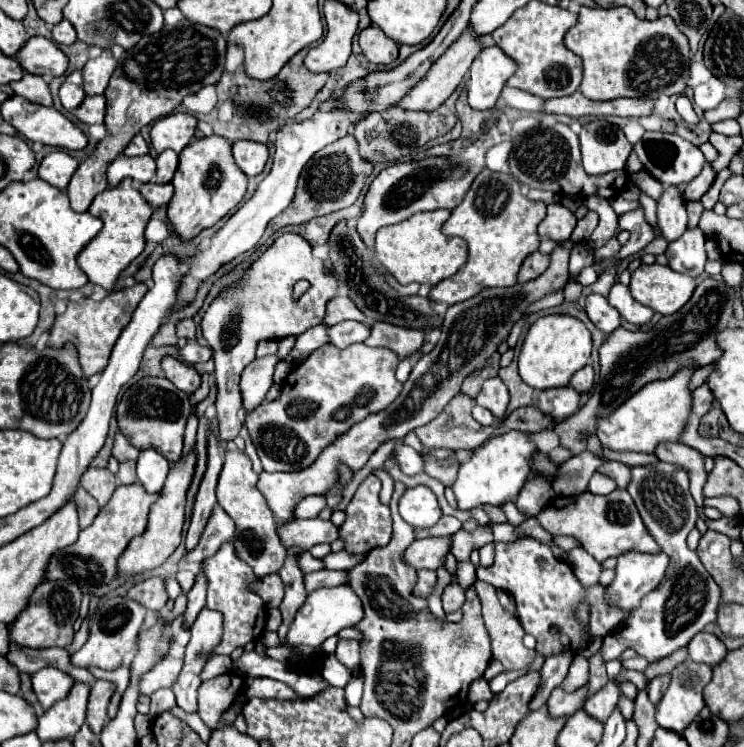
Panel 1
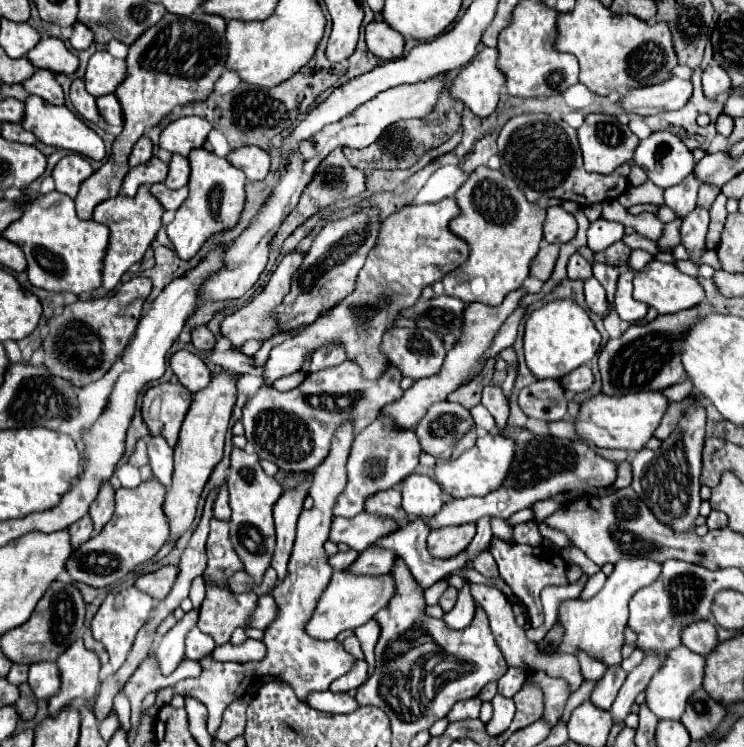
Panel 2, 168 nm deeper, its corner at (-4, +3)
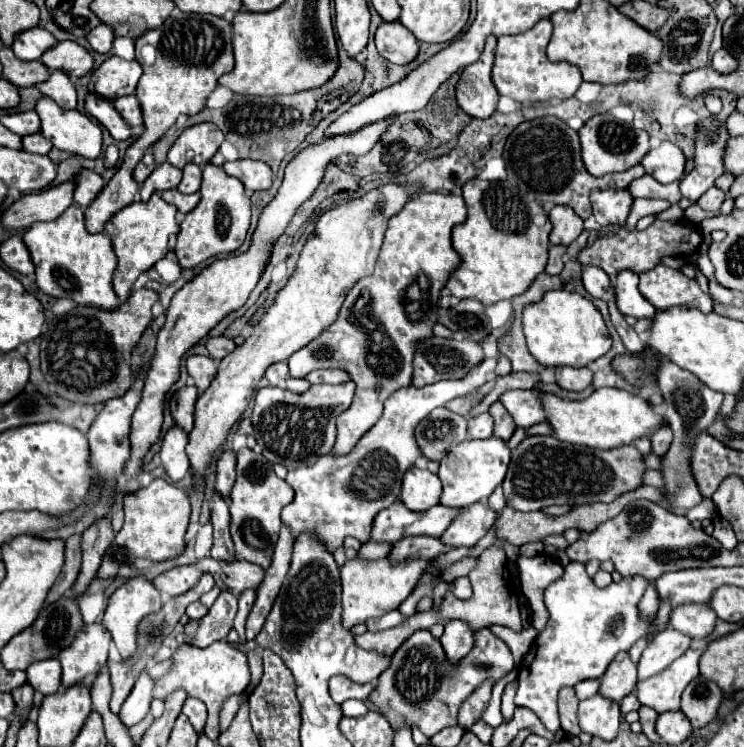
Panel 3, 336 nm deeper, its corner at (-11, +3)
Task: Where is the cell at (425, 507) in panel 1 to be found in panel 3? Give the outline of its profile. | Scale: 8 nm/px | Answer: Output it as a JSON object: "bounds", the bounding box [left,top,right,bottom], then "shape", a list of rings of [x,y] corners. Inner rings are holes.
{"bounds":[401,467,441,511],"shape":[[[411,467],[403,477],[401,501],[411,511],[427,511],[439,503],[441,481],[429,469]]]}

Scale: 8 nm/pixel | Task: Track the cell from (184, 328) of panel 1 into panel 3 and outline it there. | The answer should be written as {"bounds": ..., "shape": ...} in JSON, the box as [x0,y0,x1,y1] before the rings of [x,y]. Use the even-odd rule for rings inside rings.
{"bounds":[207,337,235,361],"shape":[[[213,337],[207,341],[207,349],[213,359],[221,361],[225,355],[229,355],[235,349],[235,343],[233,339],[227,339],[227,337]]]}

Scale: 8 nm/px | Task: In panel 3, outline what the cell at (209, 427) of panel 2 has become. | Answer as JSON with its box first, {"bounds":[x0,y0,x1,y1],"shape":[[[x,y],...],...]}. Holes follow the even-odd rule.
{"bounds":[187,183,419,479],"shape":[[[387,183],[321,215],[315,231],[307,237],[301,249],[301,257],[293,275],[277,293],[273,305],[265,311],[259,325],[253,327],[253,333],[245,339],[245,343],[235,347],[235,351],[219,363],[215,381],[197,401],[195,427],[189,433],[187,445],[187,455],[195,479],[205,477],[213,451],[223,445],[229,429],[247,409],[267,367],[279,361],[287,361],[291,353],[305,347],[337,319],[351,285],[355,285],[355,281],[361,277],[373,273],[389,217],[399,213],[403,205],[419,193],[419,185]]]}

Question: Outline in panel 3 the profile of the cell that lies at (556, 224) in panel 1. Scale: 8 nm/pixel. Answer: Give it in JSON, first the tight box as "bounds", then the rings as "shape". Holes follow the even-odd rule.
{"bounds":[549,205,583,245],"shape":[[[555,205],[549,213],[549,221],[553,231],[549,235],[551,245],[571,245],[583,231],[583,219],[571,209],[563,205]]]}

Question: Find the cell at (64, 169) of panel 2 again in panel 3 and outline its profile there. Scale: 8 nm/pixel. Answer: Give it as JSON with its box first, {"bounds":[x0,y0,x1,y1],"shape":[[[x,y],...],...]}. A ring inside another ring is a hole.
{"bounds":[75,169,105,209],"shape":[[[83,169],[83,171],[77,175],[75,203],[85,209],[85,207],[91,205],[91,201],[101,193],[103,187],[105,187],[105,181],[103,181],[101,175],[97,175],[97,173],[89,171],[89,169]]]}

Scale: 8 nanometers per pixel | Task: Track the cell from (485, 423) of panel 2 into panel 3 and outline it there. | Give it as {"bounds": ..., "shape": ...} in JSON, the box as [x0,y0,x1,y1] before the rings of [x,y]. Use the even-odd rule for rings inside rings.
{"bounds":[467,413,493,439],"shape":[[[489,413],[477,415],[477,417],[467,417],[467,431],[471,439],[489,439],[493,435],[493,421]]]}

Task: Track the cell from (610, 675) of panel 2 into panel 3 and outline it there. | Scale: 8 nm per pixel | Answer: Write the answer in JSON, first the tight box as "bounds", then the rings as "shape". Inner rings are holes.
{"bounds":[599,653,637,703],"shape":[[[619,653],[615,661],[607,667],[607,673],[601,677],[599,693],[611,701],[621,703],[621,699],[633,691],[637,685],[637,663],[631,661],[629,653]]]}

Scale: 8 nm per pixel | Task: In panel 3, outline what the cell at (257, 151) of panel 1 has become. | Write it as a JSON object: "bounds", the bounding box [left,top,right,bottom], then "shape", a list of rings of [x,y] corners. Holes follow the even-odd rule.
{"bounds":[223,159,273,191],"shape":[[[239,159],[233,163],[225,163],[223,169],[231,177],[237,177],[239,181],[243,181],[247,191],[263,191],[263,189],[269,189],[273,183],[273,171],[263,161]]]}

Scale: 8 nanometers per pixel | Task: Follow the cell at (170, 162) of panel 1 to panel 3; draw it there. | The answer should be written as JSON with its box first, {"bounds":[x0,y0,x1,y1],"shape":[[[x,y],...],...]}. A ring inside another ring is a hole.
{"bounds":[179,163,201,193],"shape":[[[191,163],[183,169],[183,179],[179,183],[179,191],[181,193],[197,193],[201,187],[201,167]]]}

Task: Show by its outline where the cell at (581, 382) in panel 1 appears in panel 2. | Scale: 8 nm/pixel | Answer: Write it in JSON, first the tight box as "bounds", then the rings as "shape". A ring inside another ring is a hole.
{"bounds":[560,365,594,393],"shape":[[[582,365],[582,367],[574,369],[572,373],[568,373],[568,375],[564,375],[564,377],[560,379],[562,387],[564,387],[566,391],[570,391],[570,393],[588,391],[588,389],[592,387],[592,381],[594,381],[594,375],[592,375],[592,371],[590,371],[588,365]]]}

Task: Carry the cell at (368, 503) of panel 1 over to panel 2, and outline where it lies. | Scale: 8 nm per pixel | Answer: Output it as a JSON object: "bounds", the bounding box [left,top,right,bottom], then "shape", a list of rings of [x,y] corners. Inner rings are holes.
{"bounds":[364,489,410,529],"shape":[[[386,489],[386,491],[380,491],[380,493],[372,495],[366,501],[364,511],[372,513],[372,515],[378,515],[378,517],[388,517],[388,519],[396,521],[398,529],[402,529],[410,521],[408,515],[404,513],[402,505],[400,505],[400,491],[396,491],[396,489]]]}

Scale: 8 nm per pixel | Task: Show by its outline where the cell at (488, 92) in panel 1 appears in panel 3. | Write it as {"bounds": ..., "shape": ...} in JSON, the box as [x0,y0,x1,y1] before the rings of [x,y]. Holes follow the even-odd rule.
{"bounds":[457,37,499,119],"shape":[[[487,37],[479,61],[461,71],[461,79],[457,83],[457,103],[471,117],[487,119],[497,107],[499,93],[491,81],[495,45],[497,37]]]}

